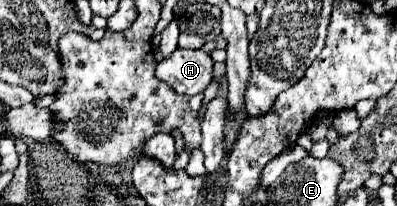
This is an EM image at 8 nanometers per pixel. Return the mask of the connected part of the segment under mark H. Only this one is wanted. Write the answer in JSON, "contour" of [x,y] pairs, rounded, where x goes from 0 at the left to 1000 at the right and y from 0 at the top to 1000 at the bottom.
{"contour":[[[446,233],[426,282],[395,311],[390,369],[426,408],[446,456],[491,466],[531,398],[537,291],[511,243]]]}

